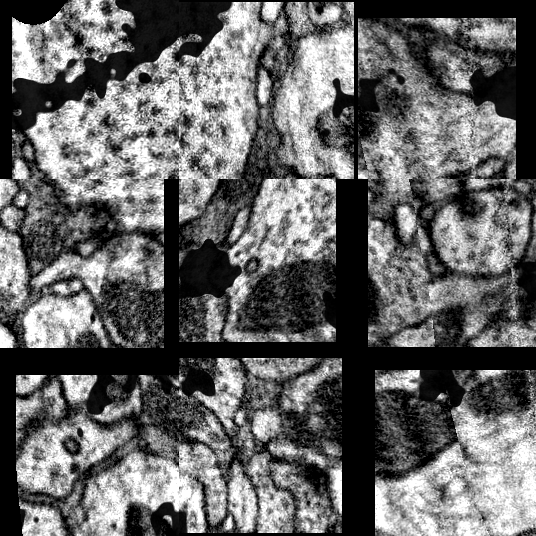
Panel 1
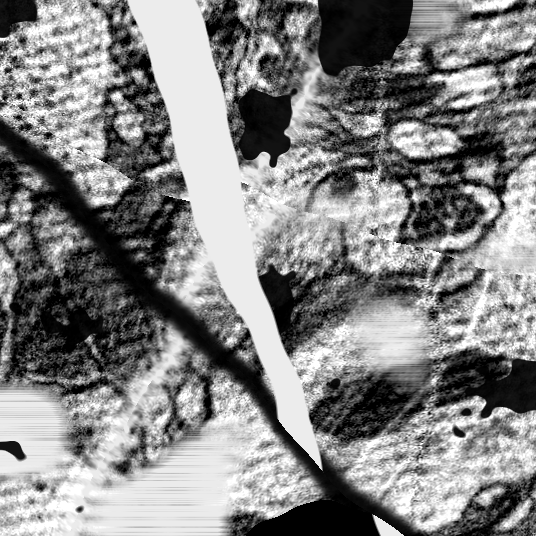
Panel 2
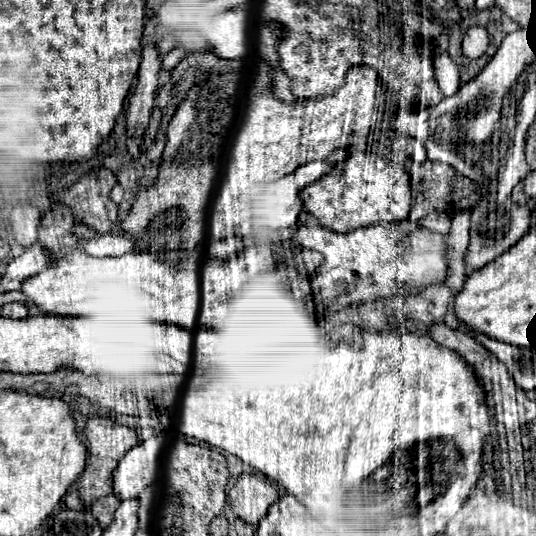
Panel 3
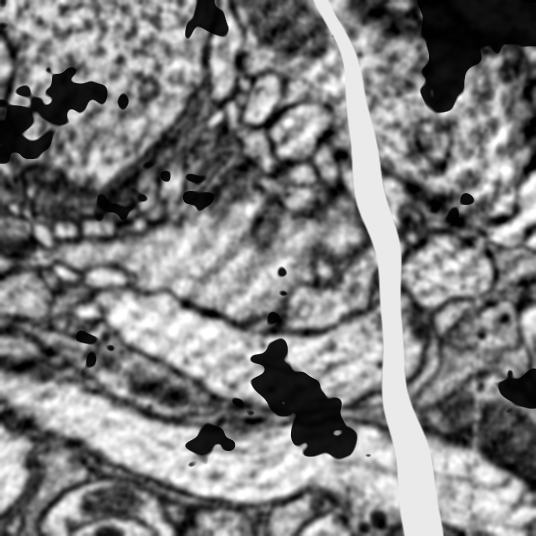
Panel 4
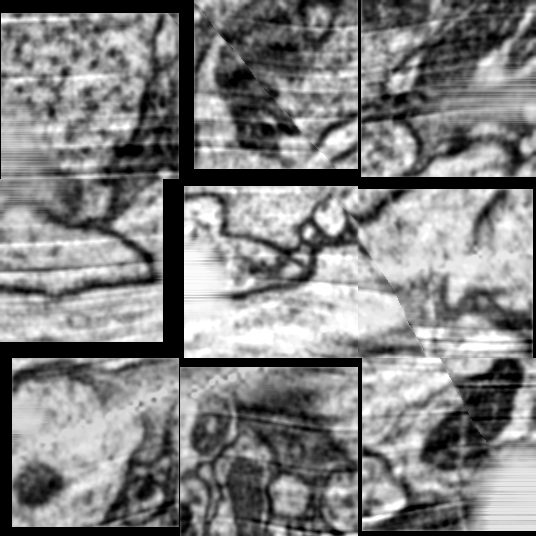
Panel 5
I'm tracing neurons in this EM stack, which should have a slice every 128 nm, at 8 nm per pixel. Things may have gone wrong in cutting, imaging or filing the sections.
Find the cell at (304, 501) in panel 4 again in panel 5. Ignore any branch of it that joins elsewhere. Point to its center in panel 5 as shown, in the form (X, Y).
(289, 496)

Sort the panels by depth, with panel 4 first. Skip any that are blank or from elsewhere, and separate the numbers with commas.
4, 3, 5, 1, 2

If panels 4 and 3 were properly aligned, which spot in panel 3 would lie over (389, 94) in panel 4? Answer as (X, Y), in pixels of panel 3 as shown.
(306, 32)

